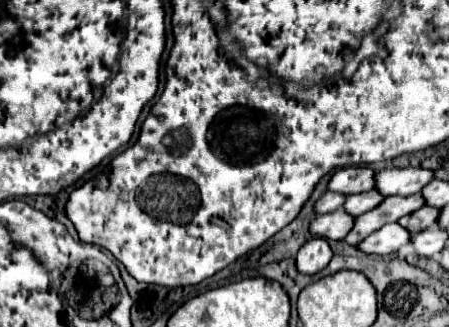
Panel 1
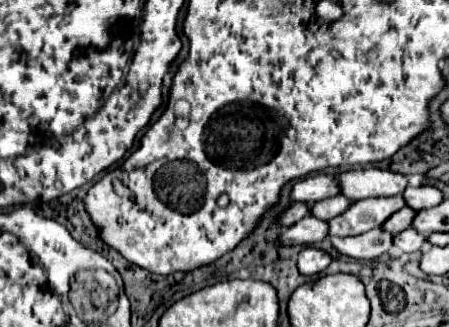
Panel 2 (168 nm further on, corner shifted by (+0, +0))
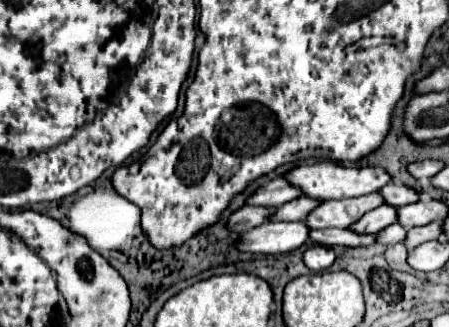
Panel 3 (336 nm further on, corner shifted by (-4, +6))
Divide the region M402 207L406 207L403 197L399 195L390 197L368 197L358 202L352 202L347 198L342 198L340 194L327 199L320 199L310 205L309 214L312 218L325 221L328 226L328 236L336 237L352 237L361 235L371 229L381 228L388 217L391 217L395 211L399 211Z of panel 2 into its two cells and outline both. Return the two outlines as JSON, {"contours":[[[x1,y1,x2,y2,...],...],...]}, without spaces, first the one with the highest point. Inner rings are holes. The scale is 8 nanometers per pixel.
{"contours":[[[337,194,334,197,320,199,320,201,311,204,309,214,312,218,327,222,328,219,332,219,332,216,337,216,344,211,344,208,348,208,351,202,351,200]],[[399,195,386,198,368,197,351,202,339,215,328,219,328,236,352,237,381,228,384,220,402,207,406,207,406,204]]]}

